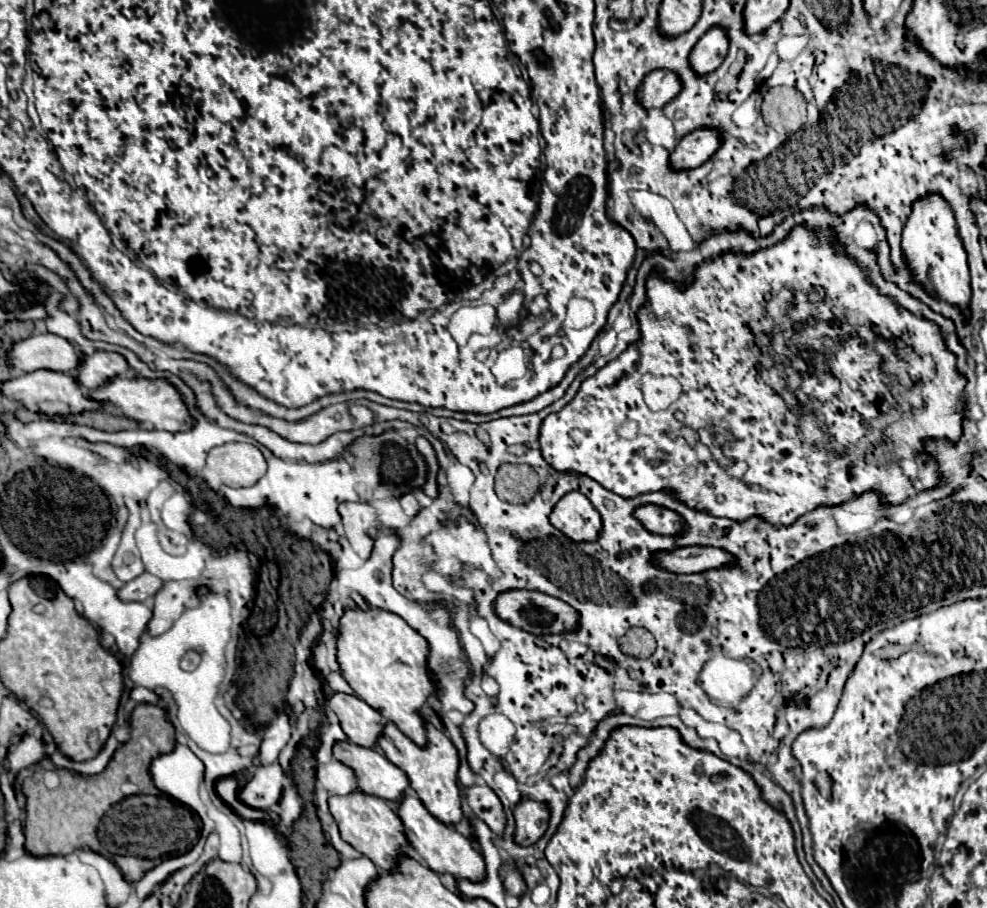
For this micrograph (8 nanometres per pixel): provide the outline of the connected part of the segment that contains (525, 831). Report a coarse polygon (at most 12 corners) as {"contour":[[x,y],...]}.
{"contour":[[525,798],[515,806],[515,840],[537,842],[545,834],[551,810]]}

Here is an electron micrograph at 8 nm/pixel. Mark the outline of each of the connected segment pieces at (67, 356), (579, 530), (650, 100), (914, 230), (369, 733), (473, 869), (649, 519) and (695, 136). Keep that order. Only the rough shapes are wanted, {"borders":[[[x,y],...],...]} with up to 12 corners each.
{"borders":[[[57,334],[17,342],[15,372],[77,374],[83,354]],[[579,492],[565,494],[549,516],[573,542],[593,542],[601,516]],[[653,70],[639,88],[639,102],[663,108],[681,92],[671,70]],[[941,194],[913,204],[901,246],[913,278],[967,314],[967,252]],[[333,694],[327,708],[347,738],[375,748],[383,716],[357,696]],[[417,794],[401,800],[409,844],[437,874],[485,880],[483,856]],[[641,506],[635,518],[653,534],[675,536],[685,530],[677,512]],[[697,128],[671,152],[671,166],[697,168],[721,148],[717,128]]]}

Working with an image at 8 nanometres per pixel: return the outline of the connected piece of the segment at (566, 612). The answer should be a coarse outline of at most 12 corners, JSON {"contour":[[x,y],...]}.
{"contour":[[509,590],[495,612],[535,636],[573,632],[579,614],[567,602]]}

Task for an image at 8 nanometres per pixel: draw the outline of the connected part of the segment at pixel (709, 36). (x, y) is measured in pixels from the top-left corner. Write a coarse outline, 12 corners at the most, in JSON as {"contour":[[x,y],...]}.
{"contour":[[723,26],[709,28],[689,60],[697,74],[721,66],[729,50]]}

